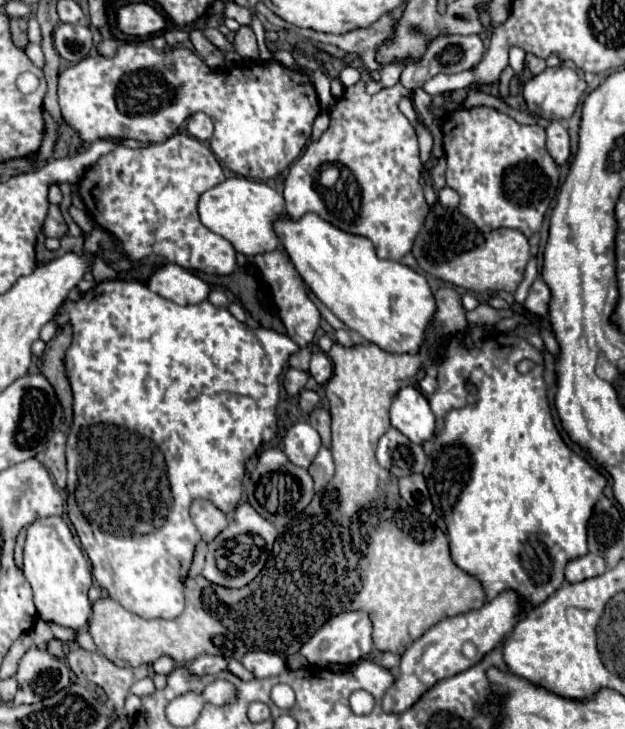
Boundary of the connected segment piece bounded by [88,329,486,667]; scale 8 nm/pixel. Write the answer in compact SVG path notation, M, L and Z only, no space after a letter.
M428 329L426 343L416 355L388 353L378 345L342 347L340 343L334 343L328 353L334 363L334 375L326 385L326 399L332 415L332 455L336 473L326 489L316 493L308 509L288 523L286 531L278 535L264 569L252 583L240 589L214 585L204 577L188 577L184 581L186 609L180 617L170 621L142 619L110 597L92 603L92 619L88 625L98 651L118 667L152 665L162 655L168 655L182 665L200 655L222 655L240 661L248 651L276 653L286 659L298 653L330 617L346 611L364 611L372 619L374 647L396 655L438 621L480 609L486 603L482 585L452 563L446 535L398 495L398 479L376 461L378 439L390 429L388 409L392 399L402 387L414 385L420 367L430 361L430 337Z

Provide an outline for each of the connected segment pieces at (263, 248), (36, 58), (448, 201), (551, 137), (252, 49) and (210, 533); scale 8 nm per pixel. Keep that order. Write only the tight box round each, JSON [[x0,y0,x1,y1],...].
[[200,177,284,257],[26,43,44,67],[438,187,458,209],[546,121,570,165],[234,27,260,61],[190,499,228,543]]

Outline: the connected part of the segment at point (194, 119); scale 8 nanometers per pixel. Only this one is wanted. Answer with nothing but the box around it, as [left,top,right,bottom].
[188,113,212,141]

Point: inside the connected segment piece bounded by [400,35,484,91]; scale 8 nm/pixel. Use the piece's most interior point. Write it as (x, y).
(448, 54)

